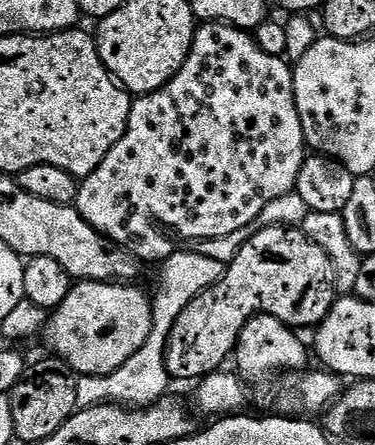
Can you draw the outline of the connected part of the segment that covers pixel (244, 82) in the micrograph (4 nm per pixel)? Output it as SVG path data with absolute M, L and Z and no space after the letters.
M202 22L193 32L193 44L187 53L187 61L183 61L179 73L175 73L175 77L171 77L167 85L134 98L123 137L119 137L111 153L103 157L100 165L85 179L80 180L75 206L83 221L87 221L87 225L94 227L99 234L106 235L112 243L126 247L138 261L157 265L182 245L189 245L198 240L225 237L237 229L242 229L243 226L250 225L251 221L255 221L255 217L267 208L269 202L283 197L284 194L293 193L301 179L301 166L306 161L307 148L303 137L303 125L299 121L299 109L295 105L293 67L285 64L285 61L280 55L263 53L256 38L240 27L232 27L229 23L222 22Z

